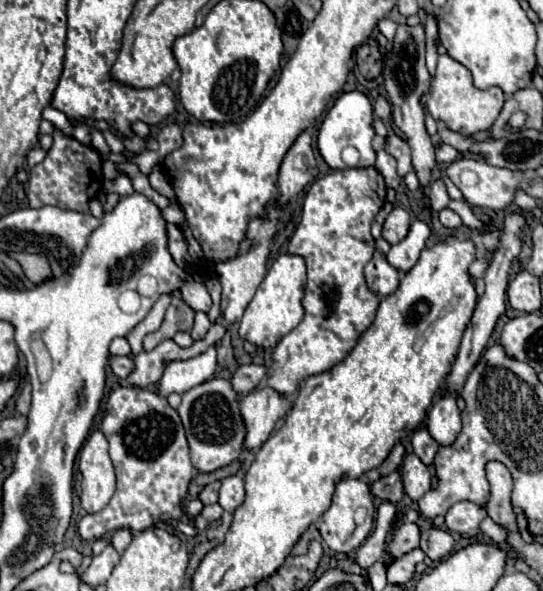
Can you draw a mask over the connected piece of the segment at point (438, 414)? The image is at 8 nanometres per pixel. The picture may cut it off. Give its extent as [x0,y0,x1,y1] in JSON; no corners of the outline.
[426,395,462,447]

